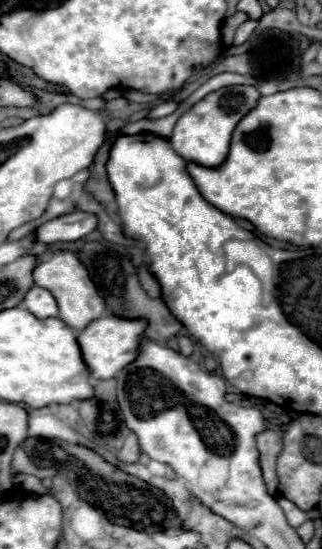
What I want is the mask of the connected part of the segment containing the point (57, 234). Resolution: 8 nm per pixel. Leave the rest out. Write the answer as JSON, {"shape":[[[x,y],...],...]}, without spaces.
{"shape":[[[74,211],[52,221],[46,221],[36,229],[36,239],[42,243],[66,243],[86,237],[98,227],[98,217],[86,211]]]}

